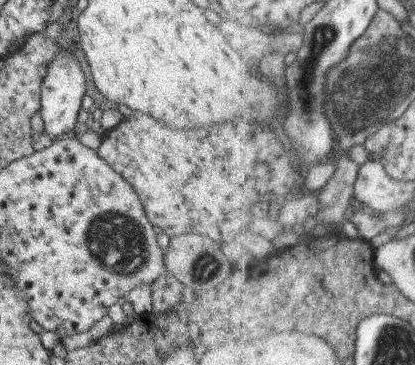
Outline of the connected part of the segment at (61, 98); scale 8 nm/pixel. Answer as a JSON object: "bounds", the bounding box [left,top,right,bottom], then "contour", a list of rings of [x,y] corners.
{"bounds":[39,49,86,139],"contour":[[[62,49],[62,52],[58,52],[56,58],[47,64],[46,76],[42,80],[42,92],[40,92],[42,102],[39,111],[44,121],[44,133],[55,139],[74,130],[75,124],[78,122],[78,111],[85,94],[86,80],[80,62],[76,56],[70,56],[70,52],[65,52]]]}

